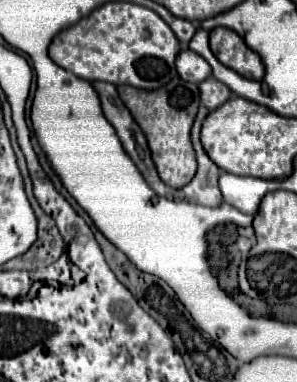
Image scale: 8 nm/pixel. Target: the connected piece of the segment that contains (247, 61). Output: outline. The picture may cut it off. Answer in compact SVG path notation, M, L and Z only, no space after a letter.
M215 28L211 30L211 50L217 60L231 70L239 72L249 80L263 80L265 66L257 52L253 52L237 32L229 28Z

